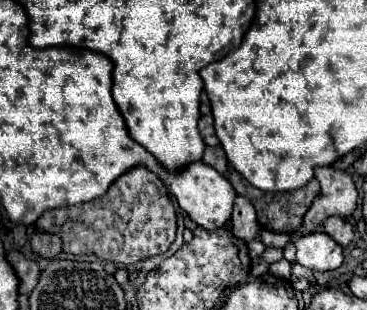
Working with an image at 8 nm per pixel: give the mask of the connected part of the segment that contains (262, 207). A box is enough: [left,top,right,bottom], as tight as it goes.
[229,172,319,232]

